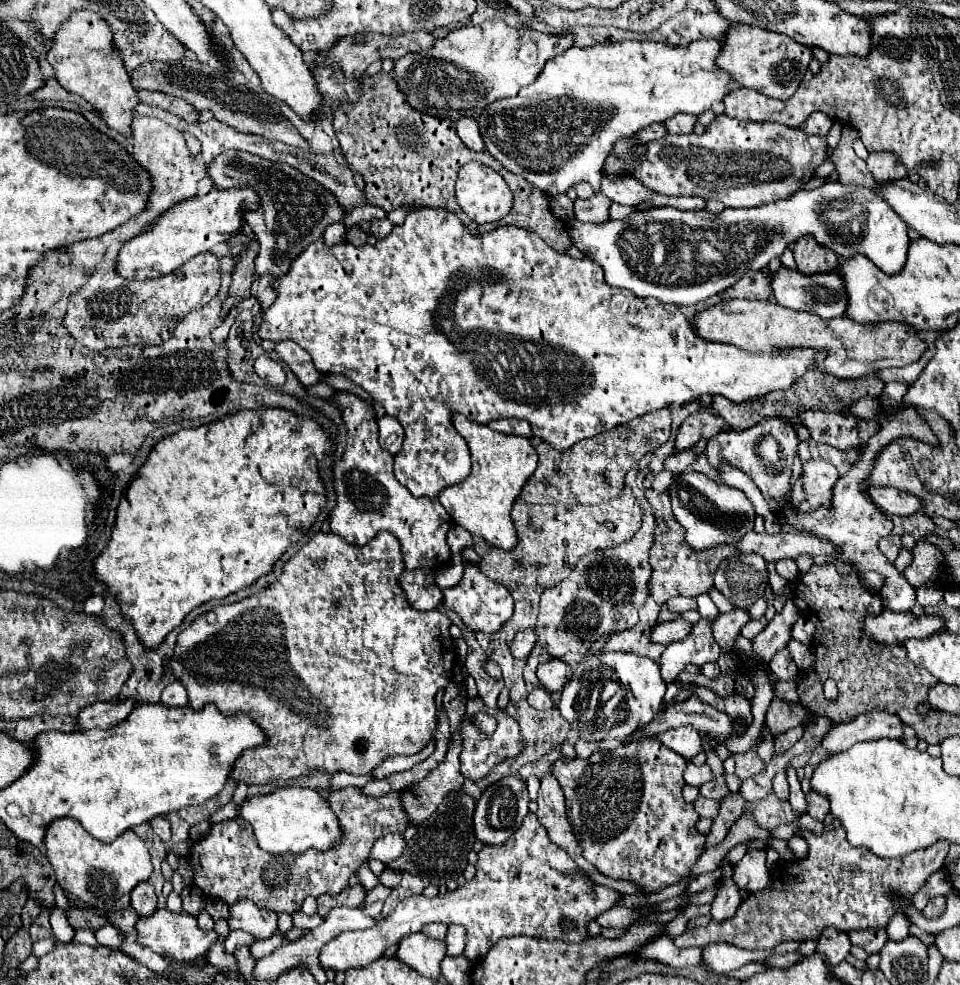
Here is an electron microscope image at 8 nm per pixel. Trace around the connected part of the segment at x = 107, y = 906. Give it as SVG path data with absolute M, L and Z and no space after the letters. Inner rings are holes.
M67 817L53 821L47 827L45 847L49 863L57 875L57 885L79 901L101 911L127 909L133 887L145 883L153 873L149 851L133 831L123 833L123 837L115 839L113 843L101 843L95 841L79 821Z

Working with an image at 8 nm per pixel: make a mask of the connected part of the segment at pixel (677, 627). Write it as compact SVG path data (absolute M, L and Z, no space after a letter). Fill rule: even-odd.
M675 619L675 621L659 623L651 631L651 641L653 643L669 645L669 643L675 643L675 641L685 639L691 633L691 629L693 629L693 623L689 623L685 619Z

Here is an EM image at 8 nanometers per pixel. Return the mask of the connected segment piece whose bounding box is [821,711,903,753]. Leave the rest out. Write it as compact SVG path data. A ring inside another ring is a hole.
M871 711L855 717L855 721L837 723L831 733L827 733L821 741L821 747L827 753L847 751L851 745L861 741L875 741L875 739L901 739L903 723L885 711Z

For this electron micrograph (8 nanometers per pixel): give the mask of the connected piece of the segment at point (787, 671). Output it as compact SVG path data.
M787 649L783 651L777 651L769 663L769 669L771 673L777 677L777 681L787 681L787 679L793 679L799 675L799 669L791 657L791 653Z

